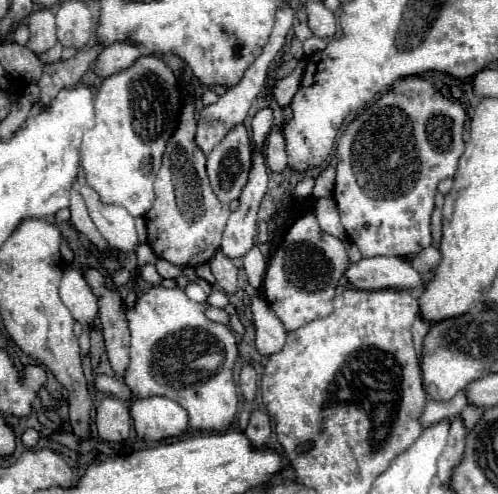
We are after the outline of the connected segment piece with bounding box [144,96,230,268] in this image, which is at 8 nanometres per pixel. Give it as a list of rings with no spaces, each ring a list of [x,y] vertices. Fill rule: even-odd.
[[[186,98],[186,108],[182,108],[180,124],[170,138],[164,154],[162,168],[156,176],[154,190],[156,200],[148,214],[144,216],[148,228],[148,244],[158,258],[164,258],[176,266],[200,266],[206,264],[220,248],[220,238],[230,216],[228,204],[220,202],[206,176],[206,156],[198,150],[194,140],[196,120],[194,120],[194,98]]]

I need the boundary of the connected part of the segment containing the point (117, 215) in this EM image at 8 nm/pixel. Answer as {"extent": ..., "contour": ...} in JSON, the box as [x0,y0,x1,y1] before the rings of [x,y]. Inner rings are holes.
{"extent":[78,168,138,252],"contour":[[[78,168],[78,192],[82,194],[88,214],[100,234],[108,240],[112,248],[118,248],[122,252],[134,252],[138,246],[136,230],[134,230],[134,218],[126,212],[122,206],[112,206],[112,204],[102,204],[98,192],[86,184],[86,174],[82,168]]]}

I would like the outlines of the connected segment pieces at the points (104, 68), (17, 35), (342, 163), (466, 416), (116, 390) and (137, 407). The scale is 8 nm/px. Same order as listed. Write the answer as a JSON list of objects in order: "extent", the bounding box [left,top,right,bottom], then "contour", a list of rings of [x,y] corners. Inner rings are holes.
[{"extent":[92,42,140,78],"contour":[[[118,42],[100,52],[92,70],[96,76],[108,78],[108,76],[128,68],[138,56],[140,56],[140,46],[134,46],[130,42]]]},{"extent":[12,22,30,46],"contour":[[[20,22],[16,28],[14,28],[14,34],[12,34],[12,40],[20,46],[26,46],[28,44],[28,38],[30,38],[30,30],[24,22]]]},{"extent":[334,76,466,260],"contour":[[[408,76],[398,80],[380,100],[366,108],[340,136],[336,148],[338,164],[334,200],[338,204],[340,218],[348,236],[364,258],[398,256],[410,260],[420,250],[430,246],[430,214],[434,210],[436,186],[440,180],[452,178],[456,172],[458,160],[464,152],[464,122],[466,110],[458,100],[442,96],[424,76]],[[392,108],[400,108],[408,118],[398,120],[398,110]]]},{"extent":[460,406,482,428],"contour":[[[466,406],[460,412],[460,418],[464,420],[466,428],[470,428],[470,424],[474,424],[474,420],[478,420],[478,416],[482,416],[482,408],[476,408],[476,406]]]},{"extent":[94,376,132,400],"contour":[[[98,376],[94,380],[94,388],[108,394],[108,396],[112,394],[112,396],[116,396],[120,400],[132,400],[132,392],[126,388],[126,384],[116,380],[116,378],[110,378],[110,376]],[[124,388],[126,388],[126,392],[124,392]]]},{"extent":[130,396,188,442],"contour":[[[164,396],[134,398],[130,404],[130,416],[136,434],[148,442],[180,436],[188,426],[186,410]]]}]

